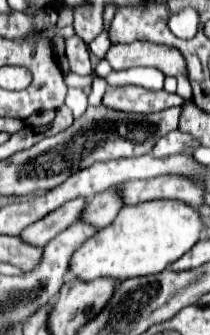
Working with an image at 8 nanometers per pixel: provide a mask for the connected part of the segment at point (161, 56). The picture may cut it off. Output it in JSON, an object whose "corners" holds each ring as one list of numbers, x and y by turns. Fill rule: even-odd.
{"corners":[[132,42,132,44,114,44,104,56,114,70,126,70,132,66,154,66,166,76,176,76,176,93,186,101,192,99,192,86,186,78,184,58,178,50,168,46,156,46,152,42]]}

